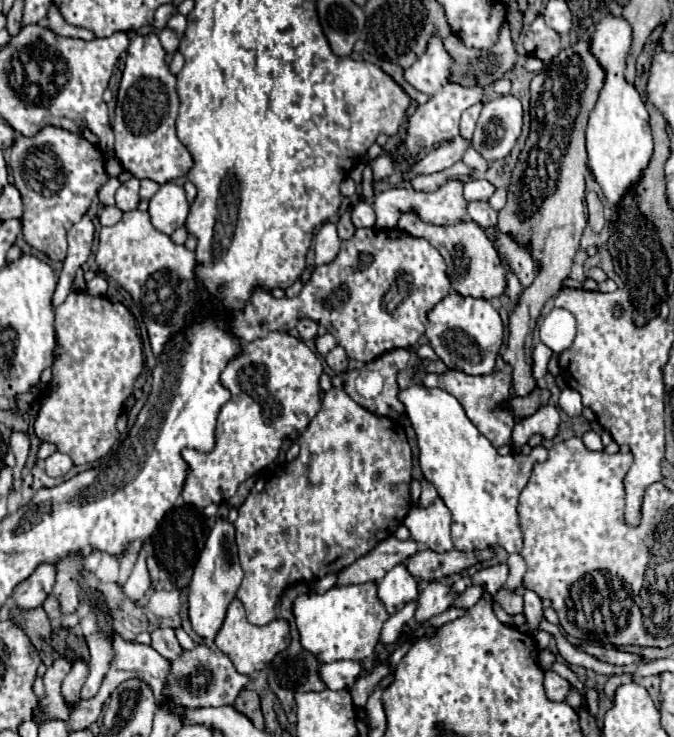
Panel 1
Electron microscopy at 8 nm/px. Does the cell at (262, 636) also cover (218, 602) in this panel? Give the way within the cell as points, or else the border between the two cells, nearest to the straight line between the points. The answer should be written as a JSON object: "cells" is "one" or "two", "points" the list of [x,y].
{"cells":"two","points":[[213,644],[224,624],[228,607],[236,598]]}

